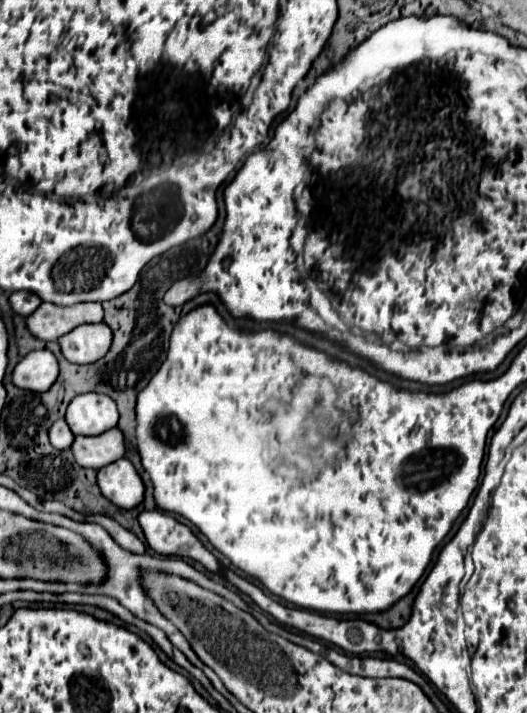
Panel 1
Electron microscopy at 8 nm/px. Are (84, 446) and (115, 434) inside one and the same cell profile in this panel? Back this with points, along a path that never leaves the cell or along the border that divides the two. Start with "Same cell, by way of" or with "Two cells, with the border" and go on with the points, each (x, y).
Same cell, by way of (100, 445)

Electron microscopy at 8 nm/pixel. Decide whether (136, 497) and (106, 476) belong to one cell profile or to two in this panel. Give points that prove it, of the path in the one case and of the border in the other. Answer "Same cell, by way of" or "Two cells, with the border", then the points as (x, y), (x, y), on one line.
Same cell, by way of (118, 489)

